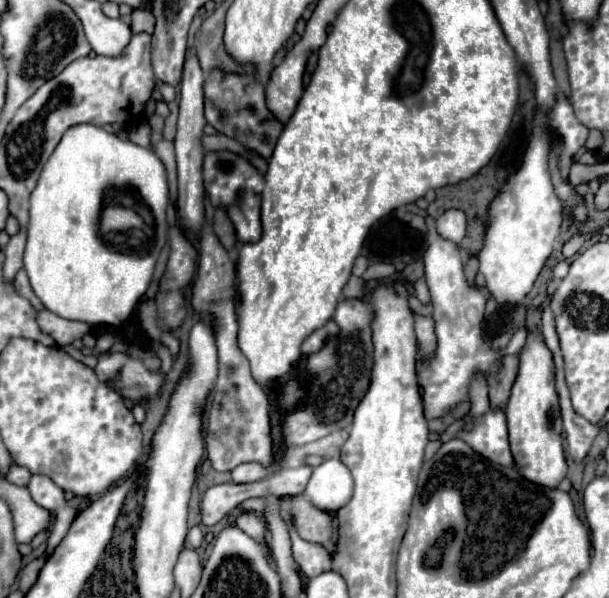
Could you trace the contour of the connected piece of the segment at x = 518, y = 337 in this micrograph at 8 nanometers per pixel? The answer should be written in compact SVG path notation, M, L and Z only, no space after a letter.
M526 327L520 329L510 340L509 345L500 349L500 353L502 355L518 354L526 342L527 334Z

